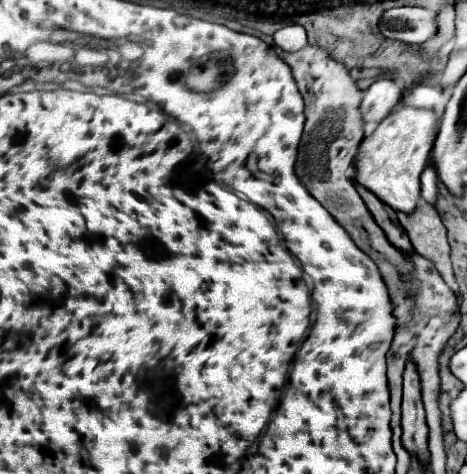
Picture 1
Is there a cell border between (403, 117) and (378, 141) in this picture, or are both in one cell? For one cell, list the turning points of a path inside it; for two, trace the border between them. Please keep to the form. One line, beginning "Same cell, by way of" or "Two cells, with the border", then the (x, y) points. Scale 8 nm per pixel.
Same cell, by way of (392, 133)

